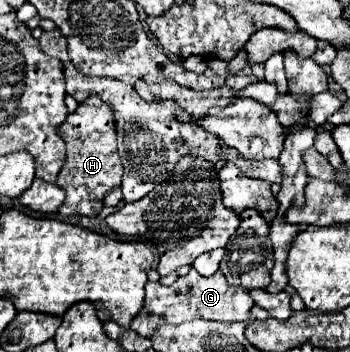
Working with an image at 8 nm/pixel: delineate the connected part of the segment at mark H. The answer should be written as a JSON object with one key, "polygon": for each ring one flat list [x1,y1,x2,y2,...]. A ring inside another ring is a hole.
{"polygon":[[89,96,77,106,73,114,67,116,65,124,59,128,61,138,67,146,67,162,59,174,57,186,65,190,65,204,57,210,59,214,79,214,97,216,103,206,103,196,121,184,123,166,117,154,117,132,113,122,113,112,97,96]]}

